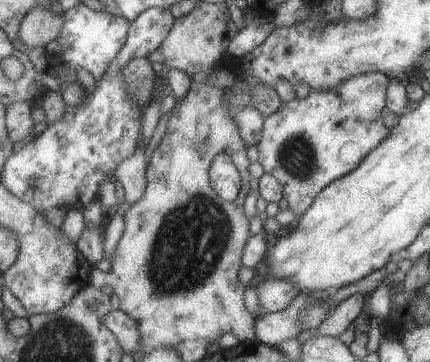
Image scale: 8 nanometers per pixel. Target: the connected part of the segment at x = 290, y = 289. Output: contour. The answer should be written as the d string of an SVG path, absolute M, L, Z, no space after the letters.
M266 276L262 278L260 285L261 288L258 293L259 306L253 312L255 318L260 317L264 313L284 310L294 300L294 296L299 293L290 282L271 281Z

